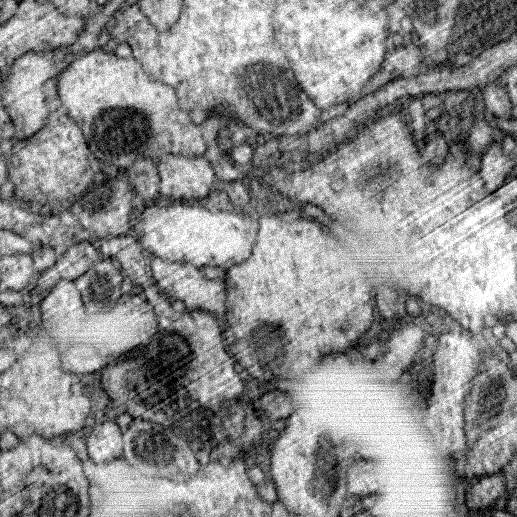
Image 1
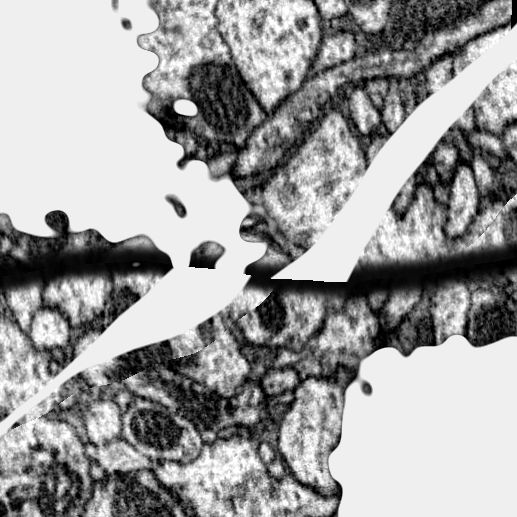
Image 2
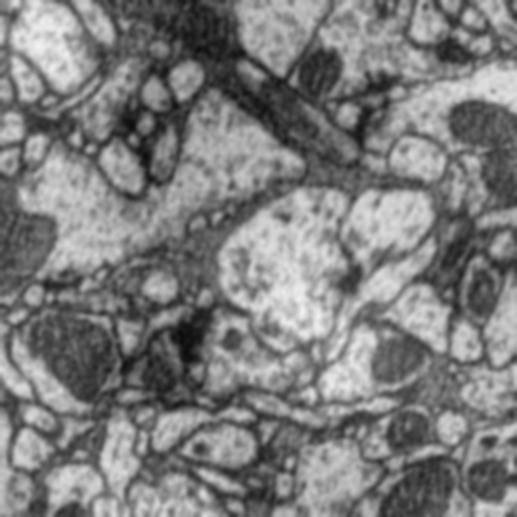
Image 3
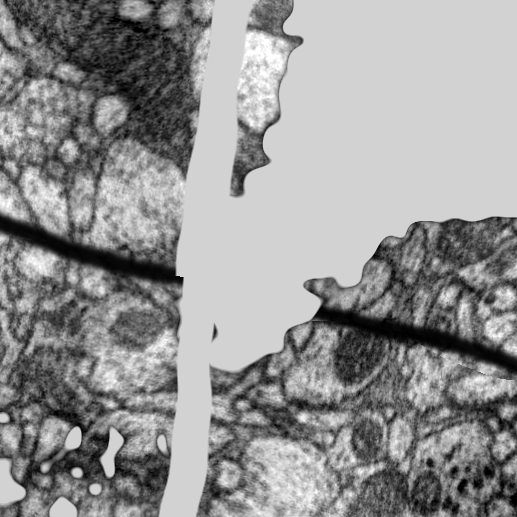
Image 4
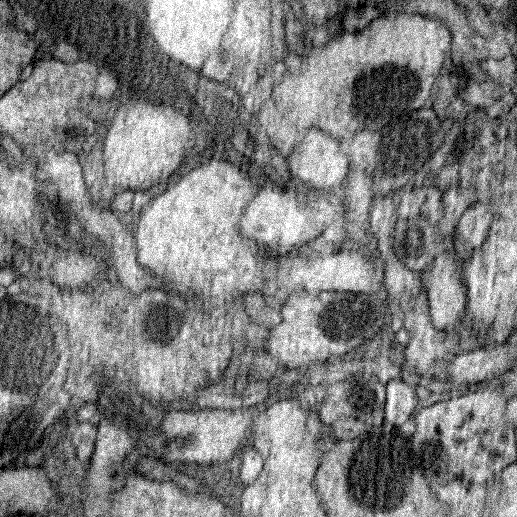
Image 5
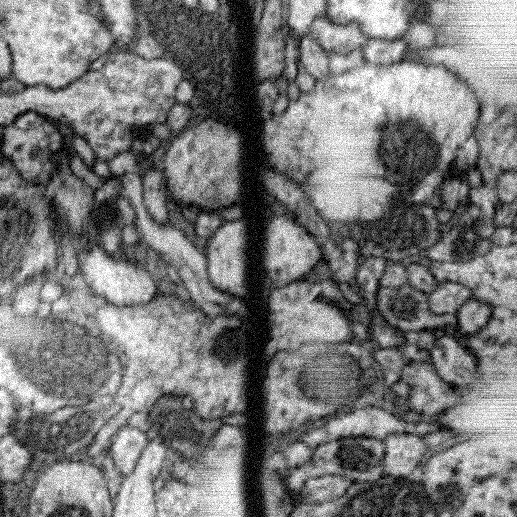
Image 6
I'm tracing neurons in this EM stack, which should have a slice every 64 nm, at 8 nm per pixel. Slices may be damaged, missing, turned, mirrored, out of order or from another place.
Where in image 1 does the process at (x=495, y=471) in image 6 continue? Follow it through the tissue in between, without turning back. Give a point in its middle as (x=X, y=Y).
(x=39, y=504)

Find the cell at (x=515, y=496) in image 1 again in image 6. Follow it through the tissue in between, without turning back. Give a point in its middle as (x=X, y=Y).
(x=12, y=458)

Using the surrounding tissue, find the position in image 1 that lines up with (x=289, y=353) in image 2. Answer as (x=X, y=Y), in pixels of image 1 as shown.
(x=283, y=380)

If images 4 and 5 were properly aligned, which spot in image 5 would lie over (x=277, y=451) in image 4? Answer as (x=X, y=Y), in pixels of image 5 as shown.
(x=278, y=419)

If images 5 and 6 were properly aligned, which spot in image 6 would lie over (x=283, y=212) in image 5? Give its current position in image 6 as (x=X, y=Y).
(x=295, y=237)

